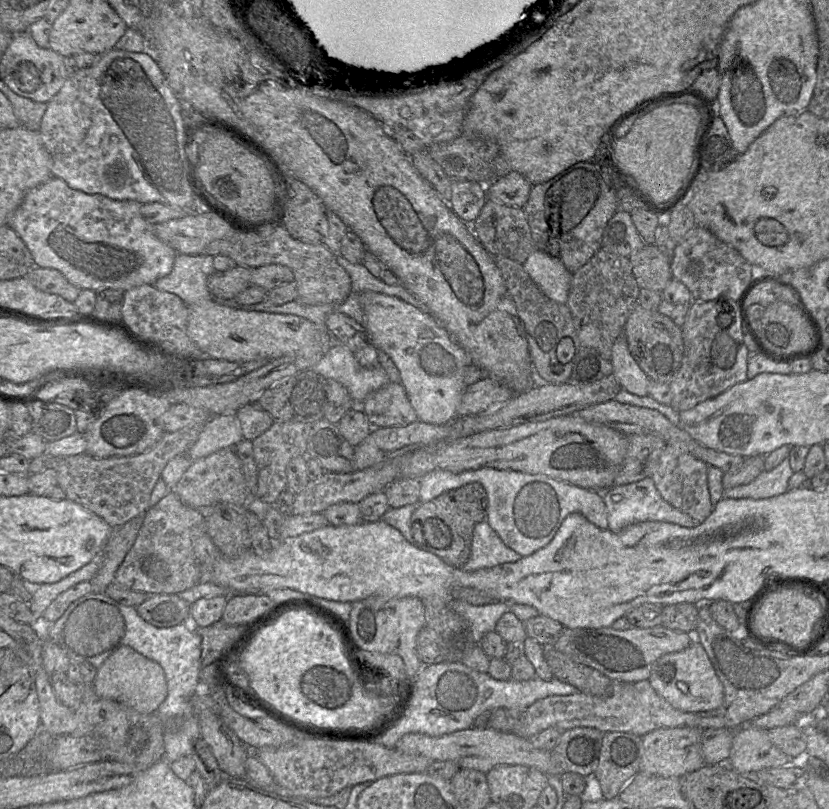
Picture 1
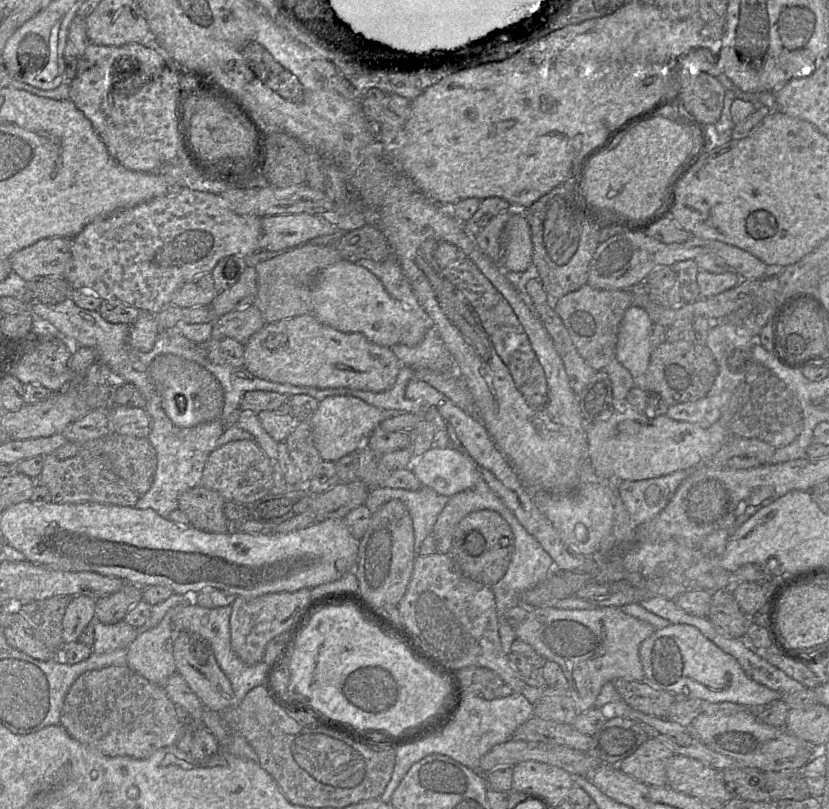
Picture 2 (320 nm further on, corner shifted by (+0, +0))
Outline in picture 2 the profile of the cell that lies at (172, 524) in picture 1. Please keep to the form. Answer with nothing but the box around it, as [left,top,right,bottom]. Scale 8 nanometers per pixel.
[95,584,143,624]

